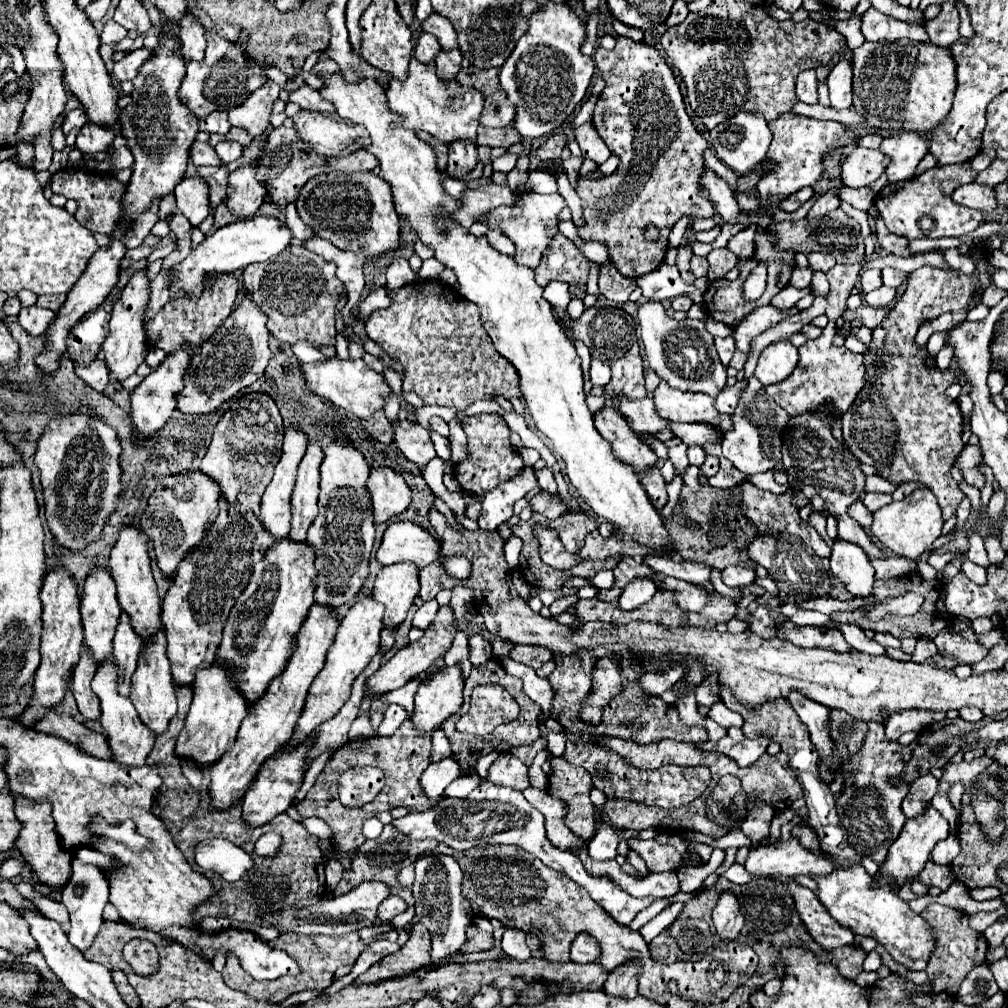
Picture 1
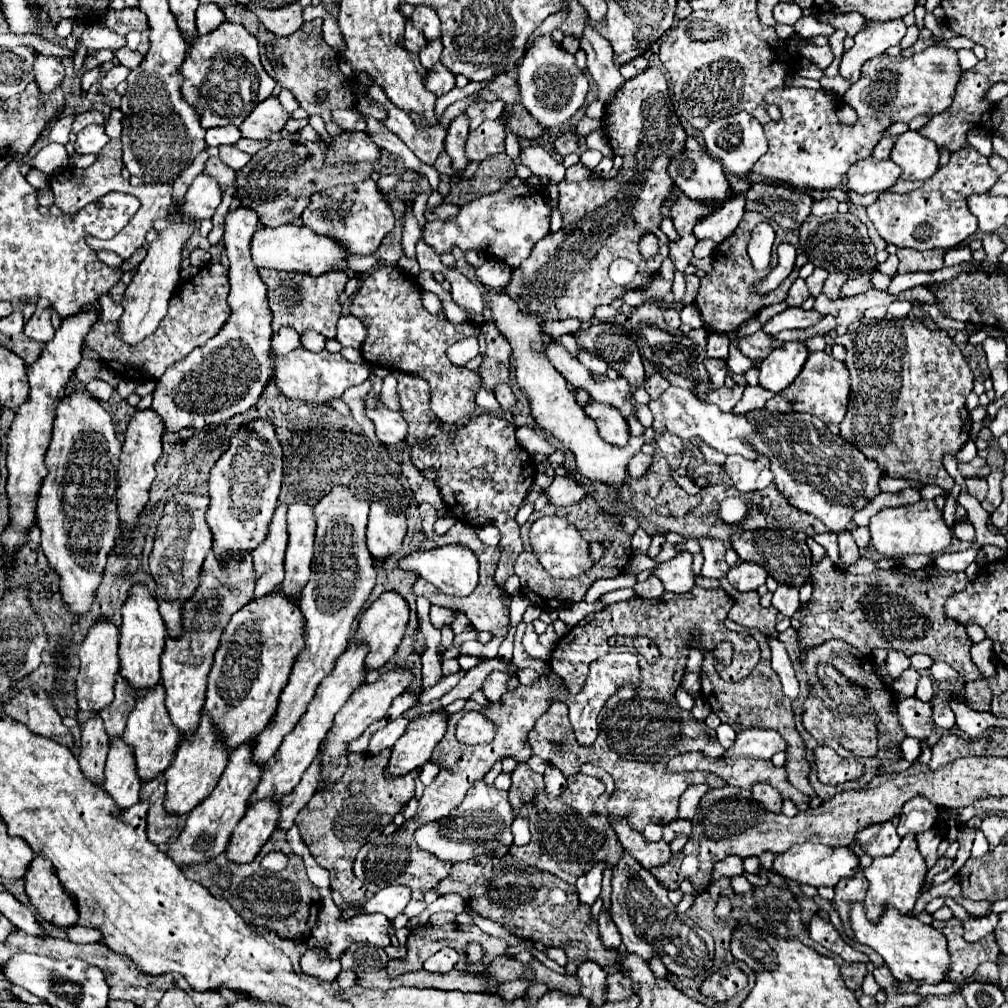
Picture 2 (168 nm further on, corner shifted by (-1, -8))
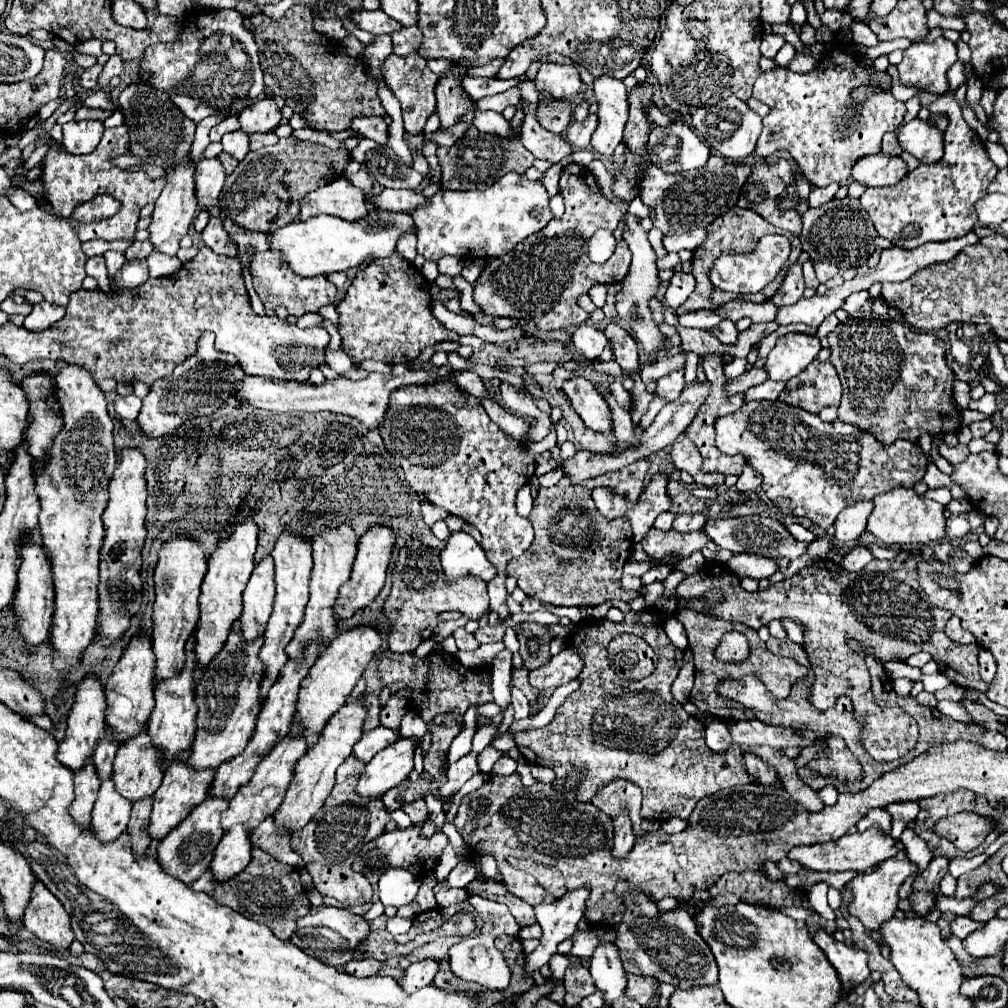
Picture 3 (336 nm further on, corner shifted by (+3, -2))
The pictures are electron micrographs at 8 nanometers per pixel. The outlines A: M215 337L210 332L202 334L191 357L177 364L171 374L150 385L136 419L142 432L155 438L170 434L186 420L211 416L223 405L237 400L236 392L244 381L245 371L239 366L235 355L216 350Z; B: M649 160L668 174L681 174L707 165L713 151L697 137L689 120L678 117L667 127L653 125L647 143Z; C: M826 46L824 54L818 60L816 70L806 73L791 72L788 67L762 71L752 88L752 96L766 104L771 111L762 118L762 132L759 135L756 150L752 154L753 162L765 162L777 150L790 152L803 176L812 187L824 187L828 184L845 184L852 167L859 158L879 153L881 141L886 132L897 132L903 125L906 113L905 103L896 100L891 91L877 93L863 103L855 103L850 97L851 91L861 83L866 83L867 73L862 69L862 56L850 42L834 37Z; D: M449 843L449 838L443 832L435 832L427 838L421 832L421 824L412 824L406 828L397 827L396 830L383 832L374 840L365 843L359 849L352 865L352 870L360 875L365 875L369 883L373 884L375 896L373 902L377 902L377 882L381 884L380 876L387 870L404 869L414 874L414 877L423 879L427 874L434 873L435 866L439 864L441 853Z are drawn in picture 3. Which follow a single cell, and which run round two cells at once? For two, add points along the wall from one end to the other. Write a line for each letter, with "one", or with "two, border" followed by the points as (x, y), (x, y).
A: one
B: one
C: one
D: one

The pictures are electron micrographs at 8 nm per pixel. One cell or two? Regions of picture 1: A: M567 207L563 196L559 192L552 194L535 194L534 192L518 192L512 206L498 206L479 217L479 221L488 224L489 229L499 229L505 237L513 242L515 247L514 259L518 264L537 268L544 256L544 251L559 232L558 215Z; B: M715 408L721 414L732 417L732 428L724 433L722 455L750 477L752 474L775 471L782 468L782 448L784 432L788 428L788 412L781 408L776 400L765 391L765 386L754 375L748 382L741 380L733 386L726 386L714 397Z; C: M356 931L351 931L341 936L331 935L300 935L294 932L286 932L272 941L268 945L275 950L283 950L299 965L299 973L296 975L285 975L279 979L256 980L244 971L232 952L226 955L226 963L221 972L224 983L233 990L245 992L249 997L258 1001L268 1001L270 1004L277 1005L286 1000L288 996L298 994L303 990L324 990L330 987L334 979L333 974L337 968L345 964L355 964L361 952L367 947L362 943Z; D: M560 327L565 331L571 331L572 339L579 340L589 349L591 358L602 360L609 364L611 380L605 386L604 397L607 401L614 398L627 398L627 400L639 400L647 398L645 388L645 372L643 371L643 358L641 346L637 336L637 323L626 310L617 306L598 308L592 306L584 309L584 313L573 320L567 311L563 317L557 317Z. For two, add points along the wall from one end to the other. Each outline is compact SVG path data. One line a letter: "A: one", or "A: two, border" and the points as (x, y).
A: one
B: two, border (747, 383), (740, 393), (738, 402), (731, 415)
C: one
D: one

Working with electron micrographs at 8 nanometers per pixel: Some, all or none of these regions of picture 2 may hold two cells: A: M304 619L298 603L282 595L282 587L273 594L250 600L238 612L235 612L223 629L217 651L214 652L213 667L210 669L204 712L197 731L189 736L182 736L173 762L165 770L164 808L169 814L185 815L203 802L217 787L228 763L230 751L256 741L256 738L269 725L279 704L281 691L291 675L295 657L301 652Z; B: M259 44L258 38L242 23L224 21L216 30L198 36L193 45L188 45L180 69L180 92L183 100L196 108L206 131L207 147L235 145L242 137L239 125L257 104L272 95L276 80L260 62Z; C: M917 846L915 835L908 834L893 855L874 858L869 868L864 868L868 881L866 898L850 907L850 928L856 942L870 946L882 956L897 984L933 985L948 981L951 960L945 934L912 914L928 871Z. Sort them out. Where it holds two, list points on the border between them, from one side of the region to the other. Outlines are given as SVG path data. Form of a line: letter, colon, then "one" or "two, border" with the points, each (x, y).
A: two, border (204, 711), (212, 721), (213, 731), (229, 751)
B: two, border (238, 127), (234, 124), (227, 124), (208, 127), (205, 130)
C: two, border (863, 903), (864, 913), (872, 922), (879, 919), (888, 905), (901, 913), (911, 914)

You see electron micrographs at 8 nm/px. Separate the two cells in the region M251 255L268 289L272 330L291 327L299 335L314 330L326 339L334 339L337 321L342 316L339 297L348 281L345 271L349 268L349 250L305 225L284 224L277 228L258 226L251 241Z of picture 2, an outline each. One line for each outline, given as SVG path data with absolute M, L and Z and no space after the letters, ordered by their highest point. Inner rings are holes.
M284 224L277 228L258 226L251 241L253 262L260 268L275 269L283 272L297 272L308 276L321 276L331 271L346 271L351 257L340 242L325 234L316 234L307 226Z
M260 268L259 272L268 289L267 299L272 313L273 331L291 327L299 335L314 330L323 334L326 339L335 338L337 321L342 316L339 297L344 293L348 281L345 271L331 271L317 277L268 268Z

